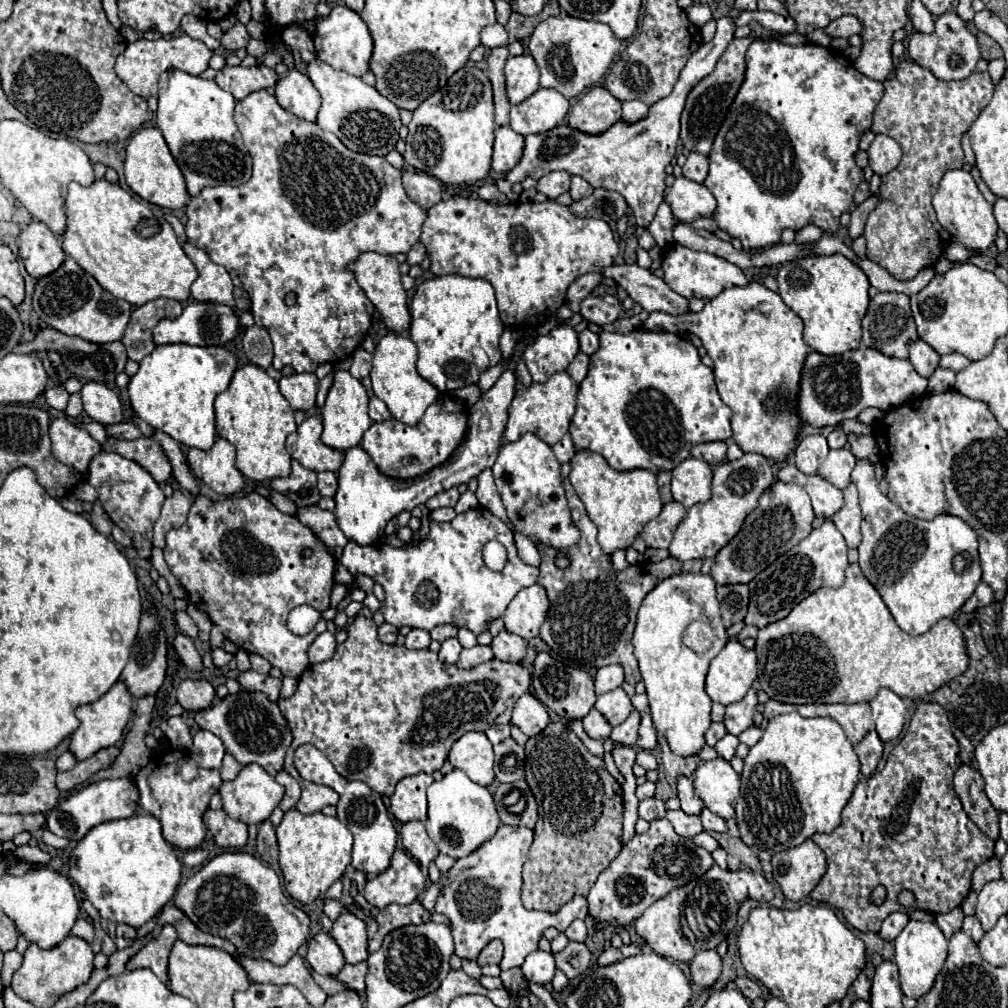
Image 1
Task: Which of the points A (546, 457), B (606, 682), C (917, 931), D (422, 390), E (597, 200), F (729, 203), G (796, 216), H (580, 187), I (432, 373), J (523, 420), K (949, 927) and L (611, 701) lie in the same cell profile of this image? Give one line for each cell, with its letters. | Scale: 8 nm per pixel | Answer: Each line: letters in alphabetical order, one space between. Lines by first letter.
A
B
C
D
E
F G
H
I
J
K
L

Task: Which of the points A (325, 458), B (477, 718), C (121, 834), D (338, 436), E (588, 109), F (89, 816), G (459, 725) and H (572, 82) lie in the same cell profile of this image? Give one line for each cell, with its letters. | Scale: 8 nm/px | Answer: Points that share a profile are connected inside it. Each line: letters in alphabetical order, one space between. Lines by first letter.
A
B G
C
D
E
F
H

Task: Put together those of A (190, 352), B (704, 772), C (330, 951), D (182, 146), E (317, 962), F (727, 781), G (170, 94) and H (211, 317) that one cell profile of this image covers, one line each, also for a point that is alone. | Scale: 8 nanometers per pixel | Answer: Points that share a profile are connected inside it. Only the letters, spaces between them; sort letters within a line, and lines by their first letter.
A
B F
C E
D G
H

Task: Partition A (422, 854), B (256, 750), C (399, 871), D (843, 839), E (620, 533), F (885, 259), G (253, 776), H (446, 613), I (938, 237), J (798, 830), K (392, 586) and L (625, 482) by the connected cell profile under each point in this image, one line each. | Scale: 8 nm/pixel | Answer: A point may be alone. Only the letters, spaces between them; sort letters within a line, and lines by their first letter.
A
B
C
D
E L
F I
G
H K
J

